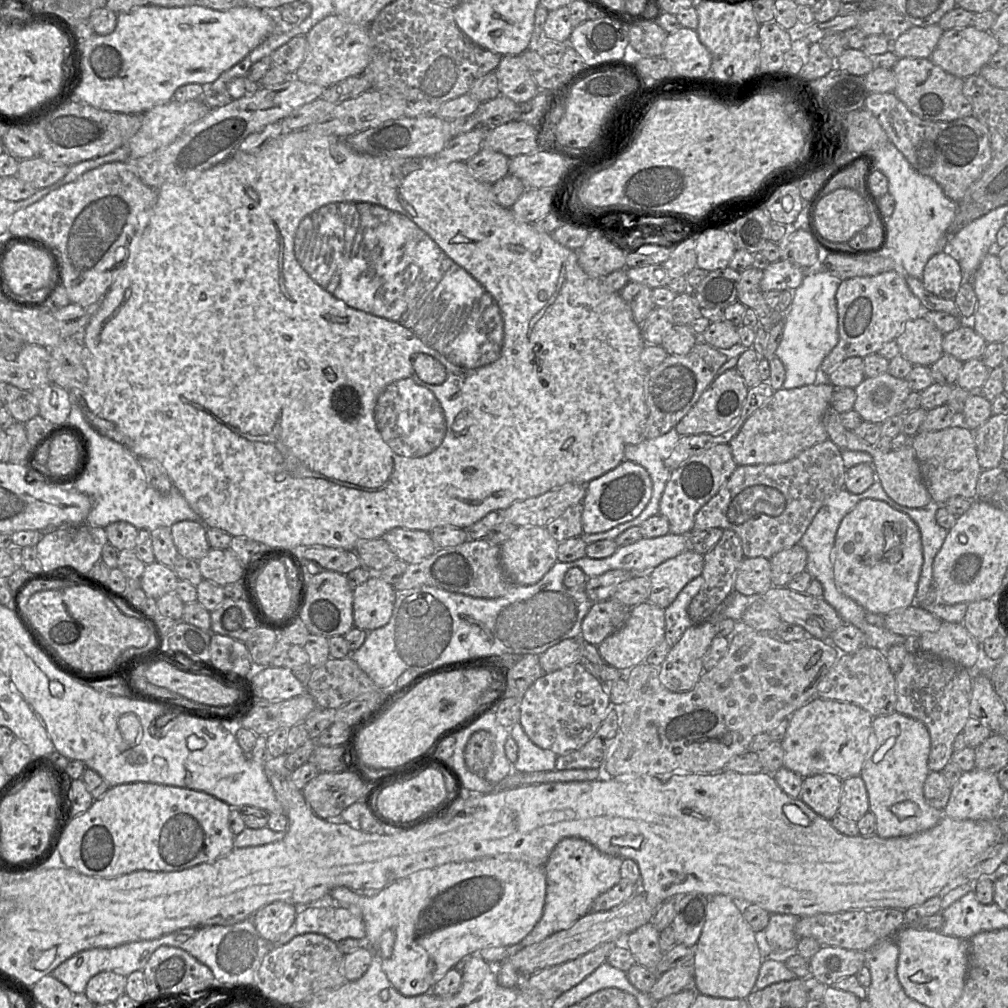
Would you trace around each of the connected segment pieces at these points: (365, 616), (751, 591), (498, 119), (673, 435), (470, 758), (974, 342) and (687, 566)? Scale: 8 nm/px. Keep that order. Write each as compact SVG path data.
M377 573L353 589L354 627L371 631L386 625L393 612L396 590Z
M744 558L735 576L734 590L745 596L762 596L773 587L770 559Z
M504 95L480 103L475 113L478 126L493 128L518 119L519 105Z
M675 428L653 439L643 439L637 444L625 447L625 460L641 465L647 470L652 480L652 495L644 510L634 519L622 523L608 531L585 534L580 536L585 543L590 544L601 540L614 540L622 532L633 526L640 526L651 516L659 514L659 503L670 477L670 472L665 465L667 459L677 444L680 435Z
M480 730L469 738L465 751L464 760L466 767L477 775L483 775L493 759L494 744L491 735Z
M963 322L952 332L945 334L942 341L944 354L949 354L961 362L981 358L988 343L969 322Z
M688 548L648 573L651 591L647 601L665 609L688 582L702 575L704 556Z

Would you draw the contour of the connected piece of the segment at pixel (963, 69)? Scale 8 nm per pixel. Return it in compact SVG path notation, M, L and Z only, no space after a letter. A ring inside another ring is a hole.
M974 26L945 30L930 60L946 72L967 78L978 74L1001 44L989 32Z

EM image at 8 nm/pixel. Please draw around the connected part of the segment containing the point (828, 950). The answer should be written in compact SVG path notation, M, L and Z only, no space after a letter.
M821 946L809 963L811 975L827 987L839 979L856 975L866 961L866 952Z

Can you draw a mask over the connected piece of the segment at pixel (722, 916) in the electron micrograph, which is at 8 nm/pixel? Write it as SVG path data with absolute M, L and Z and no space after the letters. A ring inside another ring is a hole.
M723 894L711 896L706 922L694 947L694 990L710 997L746 999L755 990L761 963L759 934L745 921L742 905Z

